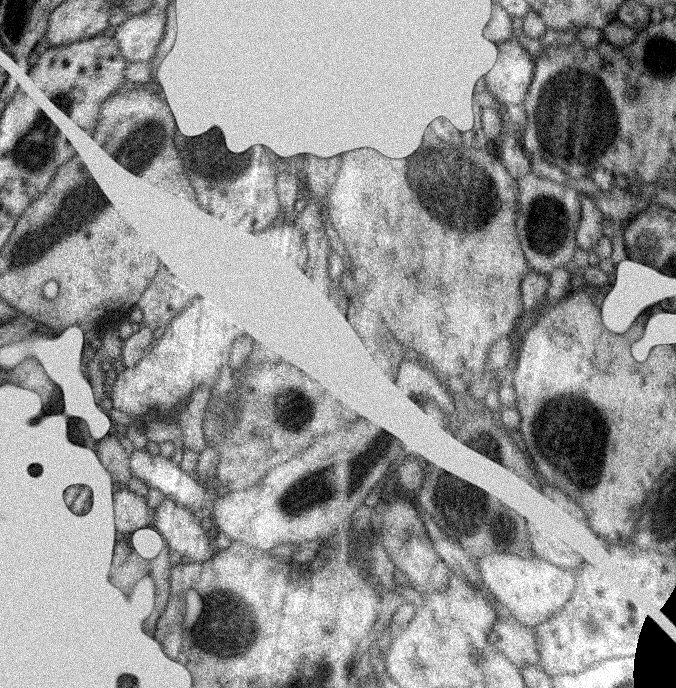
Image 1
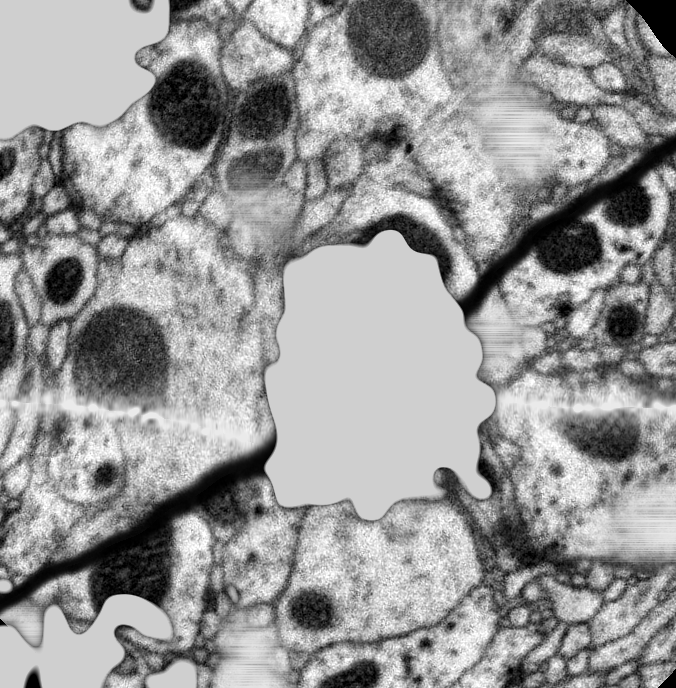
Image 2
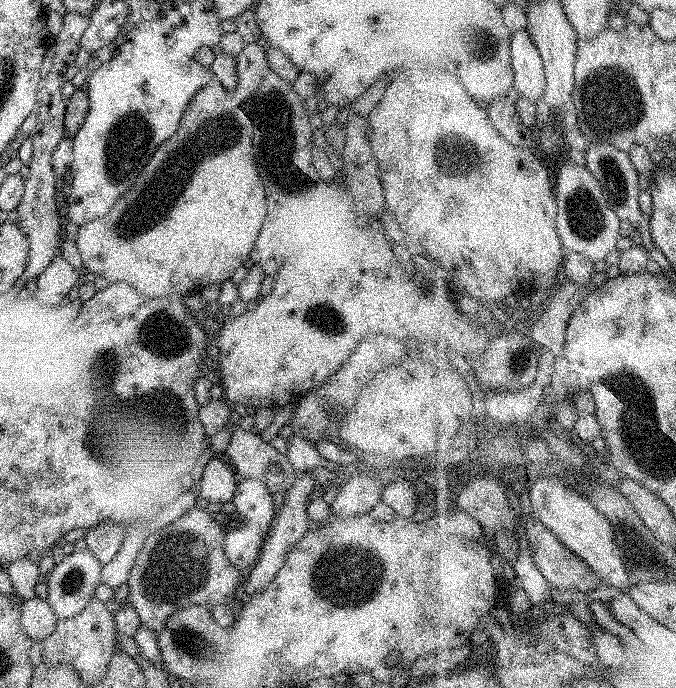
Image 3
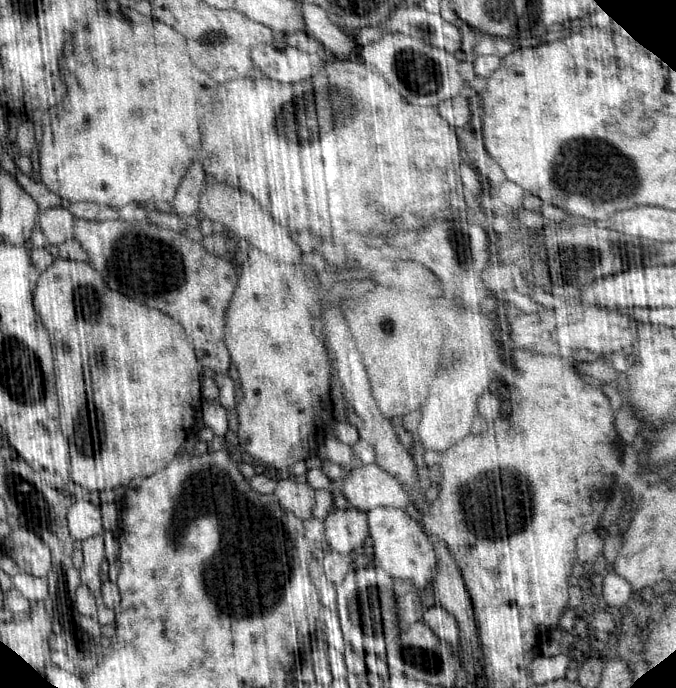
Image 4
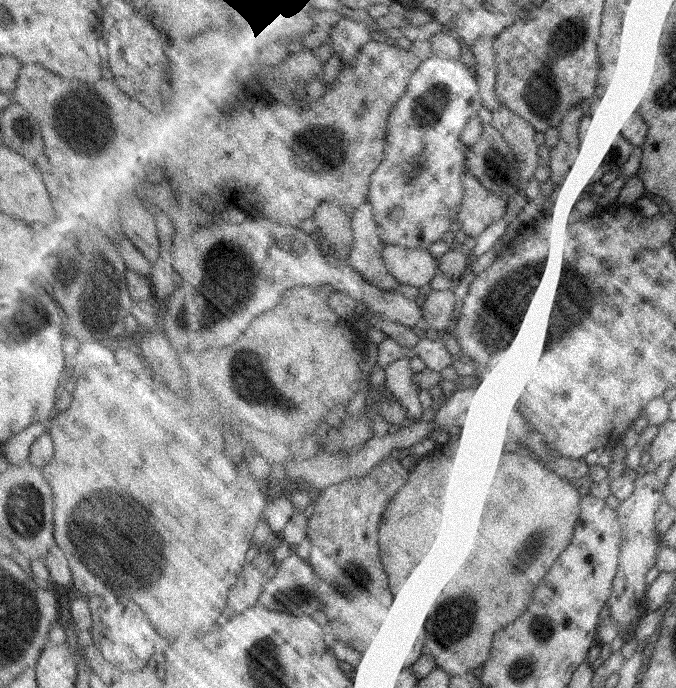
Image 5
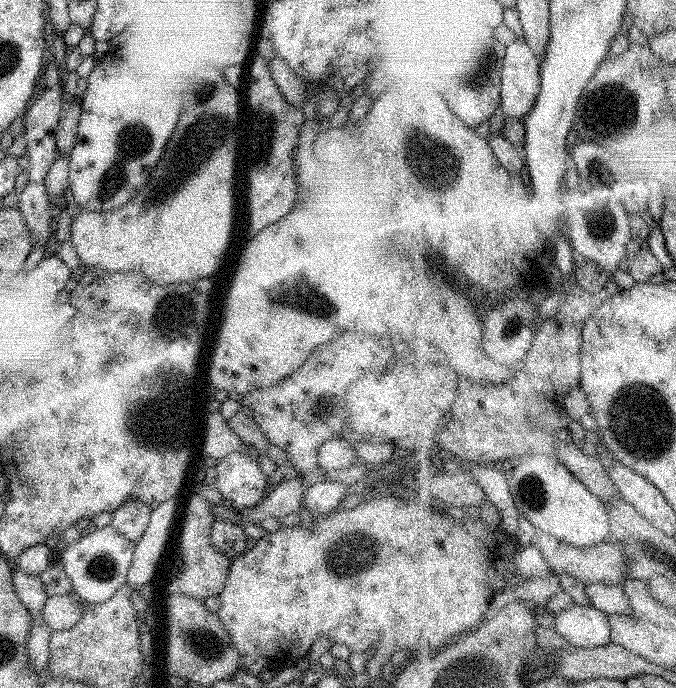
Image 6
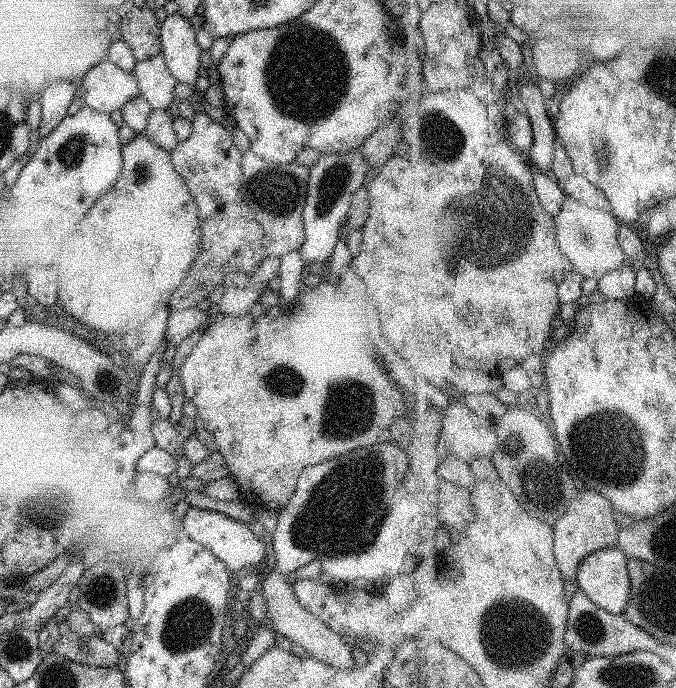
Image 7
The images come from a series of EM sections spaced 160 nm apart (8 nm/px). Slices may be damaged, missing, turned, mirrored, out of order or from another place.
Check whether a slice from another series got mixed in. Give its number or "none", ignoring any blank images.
none

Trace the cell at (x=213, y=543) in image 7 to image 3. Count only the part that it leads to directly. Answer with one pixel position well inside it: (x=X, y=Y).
(x=217, y=485)

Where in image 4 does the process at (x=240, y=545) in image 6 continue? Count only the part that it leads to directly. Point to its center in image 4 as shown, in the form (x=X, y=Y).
(x=403, y=547)

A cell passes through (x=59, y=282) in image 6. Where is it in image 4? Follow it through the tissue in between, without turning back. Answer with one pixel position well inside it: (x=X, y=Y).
(x=84, y=519)

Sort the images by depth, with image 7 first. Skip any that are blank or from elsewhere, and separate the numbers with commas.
7, 2, 5, 1, 4, 3, 6

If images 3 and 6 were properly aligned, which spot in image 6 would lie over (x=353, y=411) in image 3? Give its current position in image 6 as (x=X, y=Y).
(x=329, y=394)

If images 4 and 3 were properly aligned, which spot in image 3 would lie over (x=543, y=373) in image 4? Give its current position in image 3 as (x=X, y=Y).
(x=464, y=530)

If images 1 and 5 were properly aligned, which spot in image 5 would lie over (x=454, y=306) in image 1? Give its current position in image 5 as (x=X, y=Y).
(x=115, y=435)

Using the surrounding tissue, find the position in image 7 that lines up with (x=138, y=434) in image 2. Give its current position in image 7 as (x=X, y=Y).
(x=445, y=189)

